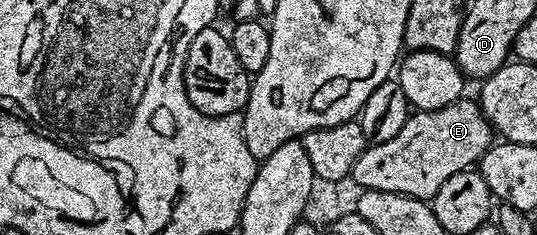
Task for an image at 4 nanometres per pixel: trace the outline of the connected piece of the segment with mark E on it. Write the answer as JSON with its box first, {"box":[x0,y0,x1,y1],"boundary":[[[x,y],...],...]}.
{"box":[352,96,495,200],"boundary":[[[462,96],[457,101],[447,104],[438,110],[419,110],[410,113],[409,119],[391,136],[391,140],[373,142],[366,145],[364,152],[355,160],[352,181],[358,182],[358,187],[368,190],[383,190],[410,194],[413,198],[432,200],[443,188],[443,180],[455,176],[455,172],[468,170],[480,163],[483,152],[494,141],[495,131],[482,107],[469,96]]]}

